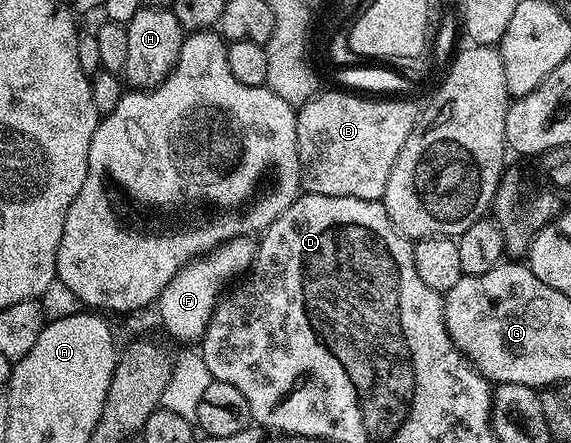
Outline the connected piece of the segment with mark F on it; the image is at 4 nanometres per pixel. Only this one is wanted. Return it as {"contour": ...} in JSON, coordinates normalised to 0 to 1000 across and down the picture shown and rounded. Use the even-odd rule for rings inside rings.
{"contour":[[[412,542],[398,546],[394,555],[382,555],[359,578],[349,578],[340,589],[326,594],[315,614],[308,614],[308,623],[301,623],[301,632],[291,643],[273,684],[273,698],[277,698],[278,713],[284,716],[285,731],[291,734],[292,749],[319,772],[345,774],[352,767],[368,736],[375,693],[391,670],[389,643],[401,628],[415,630],[419,623],[429,621],[445,598],[447,571],[448,555],[443,544]]]}

